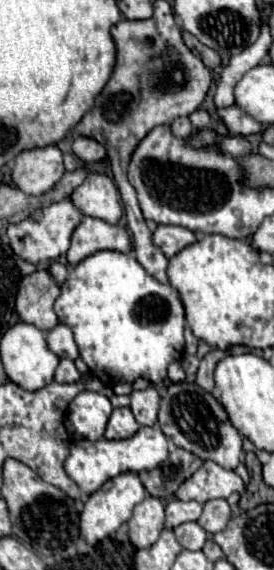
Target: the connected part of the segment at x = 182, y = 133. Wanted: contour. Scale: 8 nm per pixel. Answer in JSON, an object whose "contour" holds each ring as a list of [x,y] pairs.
{"contour":[[[183,116],[183,118],[177,118],[177,120],[171,124],[171,132],[173,132],[175,138],[187,138],[187,136],[193,132],[189,118],[185,118],[185,116]]]}

